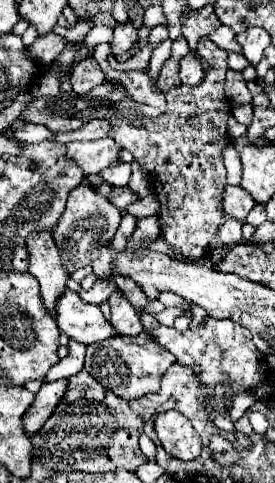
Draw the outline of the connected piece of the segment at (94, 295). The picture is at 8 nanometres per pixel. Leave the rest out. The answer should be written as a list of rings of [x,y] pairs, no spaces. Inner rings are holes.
[[[97,280],[95,284],[93,284],[93,288],[91,290],[81,290],[79,294],[87,300],[87,302],[95,302],[95,304],[101,304],[103,300],[107,300],[109,296],[111,296],[111,292],[115,290],[117,286],[115,286],[115,282],[103,282],[103,280]]]

